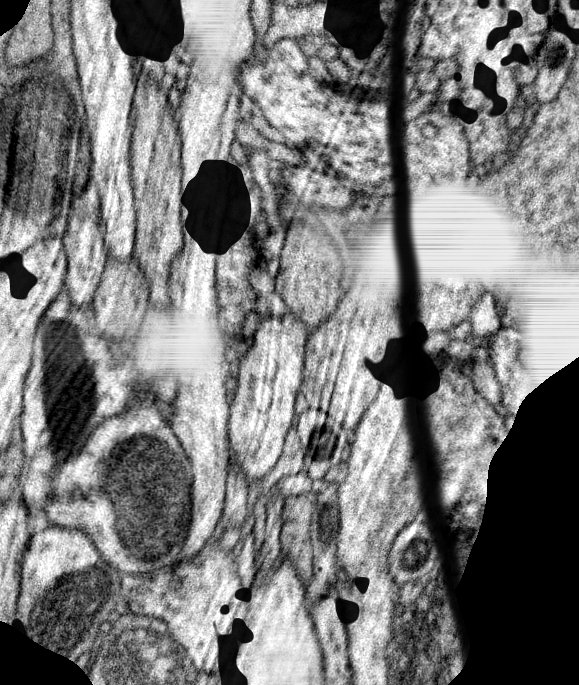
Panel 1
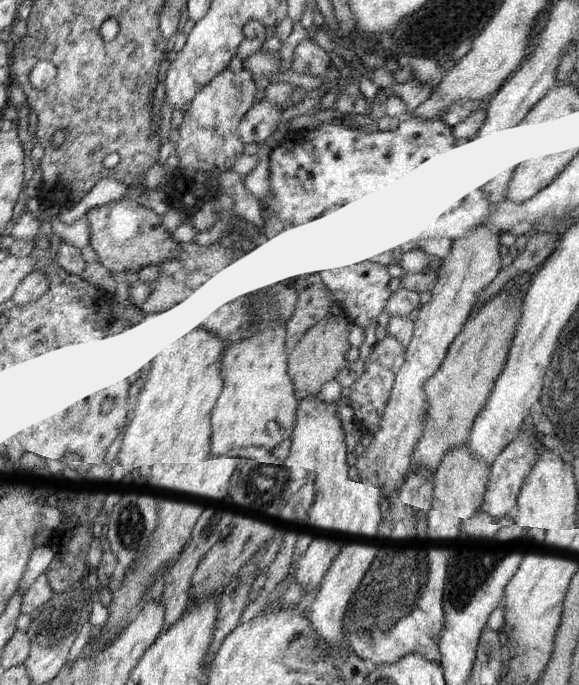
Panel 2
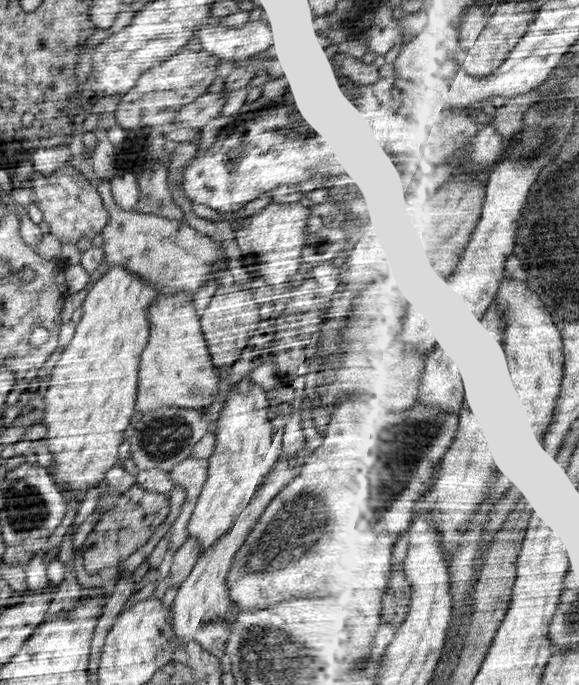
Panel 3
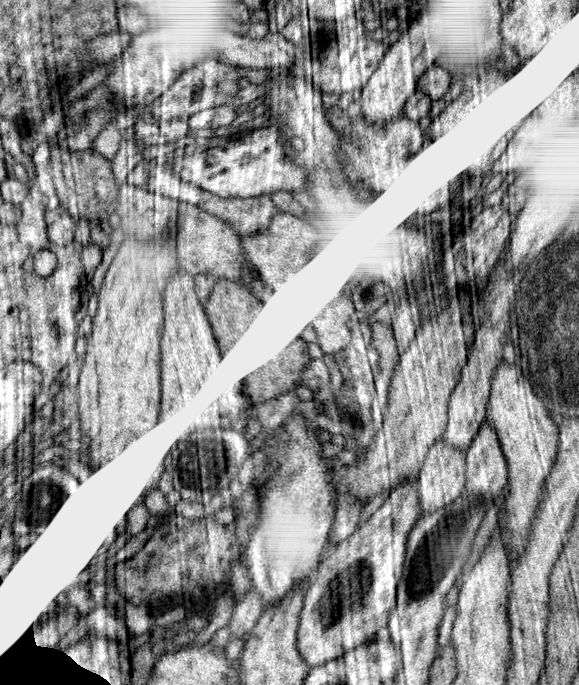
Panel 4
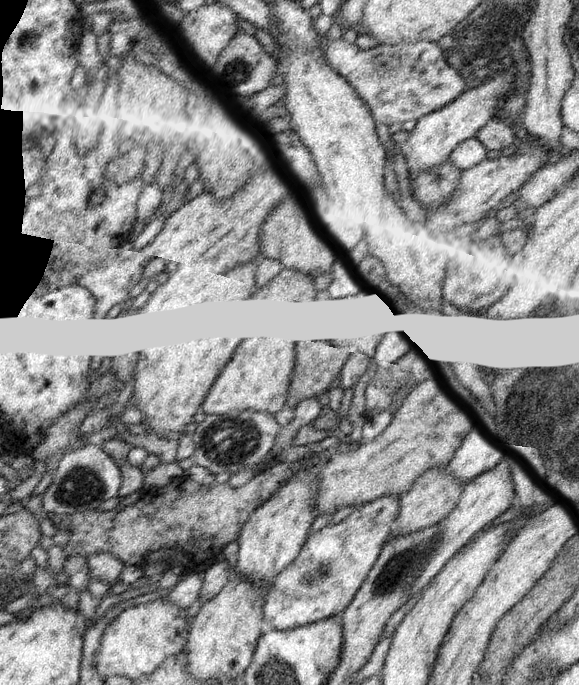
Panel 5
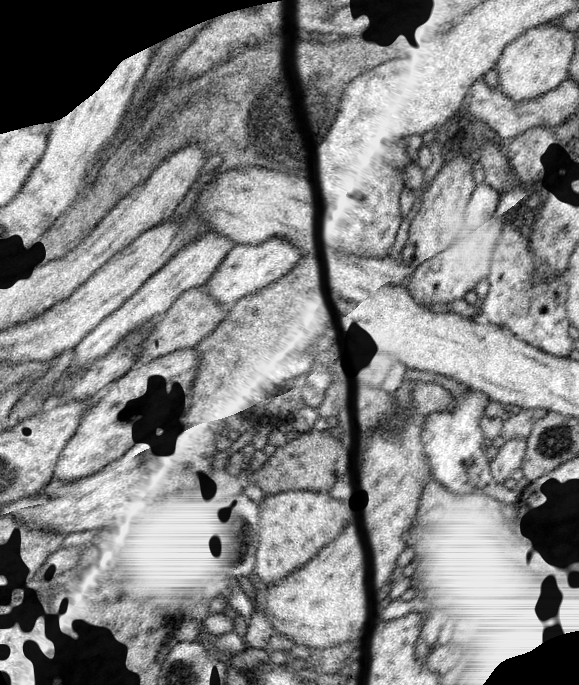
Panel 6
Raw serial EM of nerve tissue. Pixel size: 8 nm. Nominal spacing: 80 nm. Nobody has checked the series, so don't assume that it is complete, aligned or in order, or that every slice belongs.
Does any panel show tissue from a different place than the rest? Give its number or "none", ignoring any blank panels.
none

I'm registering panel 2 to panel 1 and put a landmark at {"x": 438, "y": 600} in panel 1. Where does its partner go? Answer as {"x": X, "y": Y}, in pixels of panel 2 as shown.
{"x": 83, "y": 549}

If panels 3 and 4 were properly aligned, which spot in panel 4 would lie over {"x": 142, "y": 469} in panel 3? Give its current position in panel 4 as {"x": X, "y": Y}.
{"x": 184, "y": 496}

